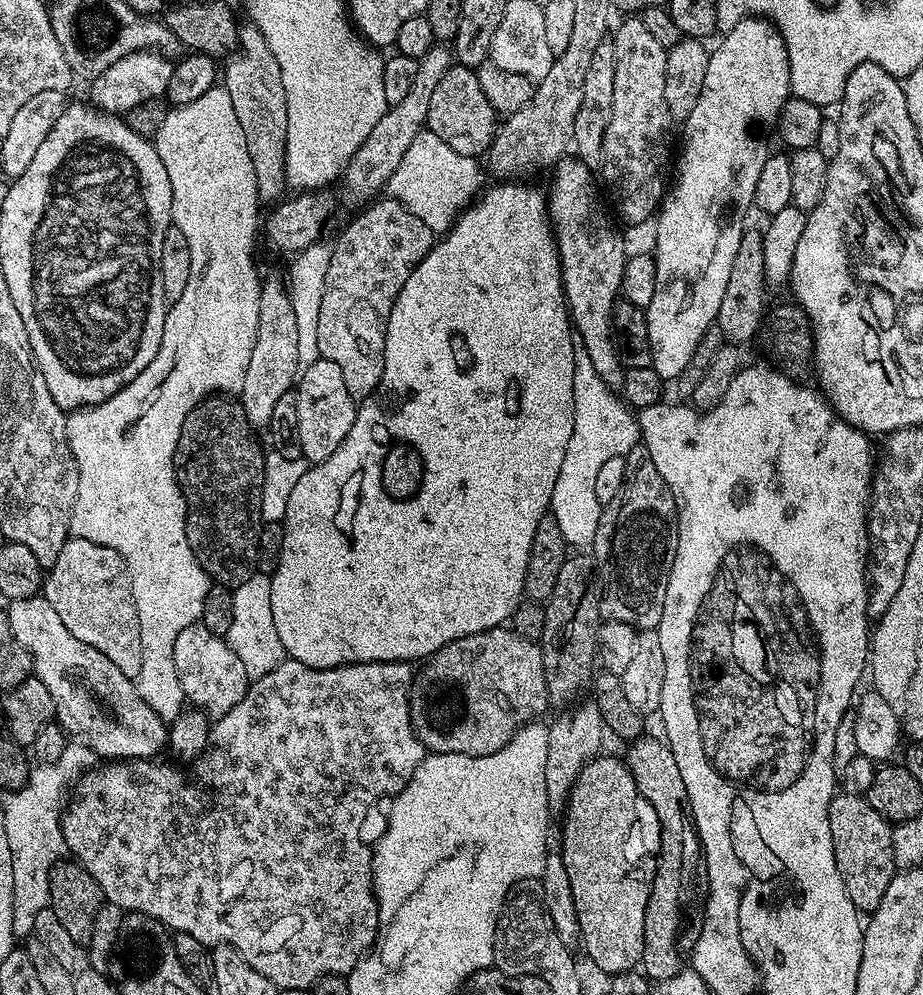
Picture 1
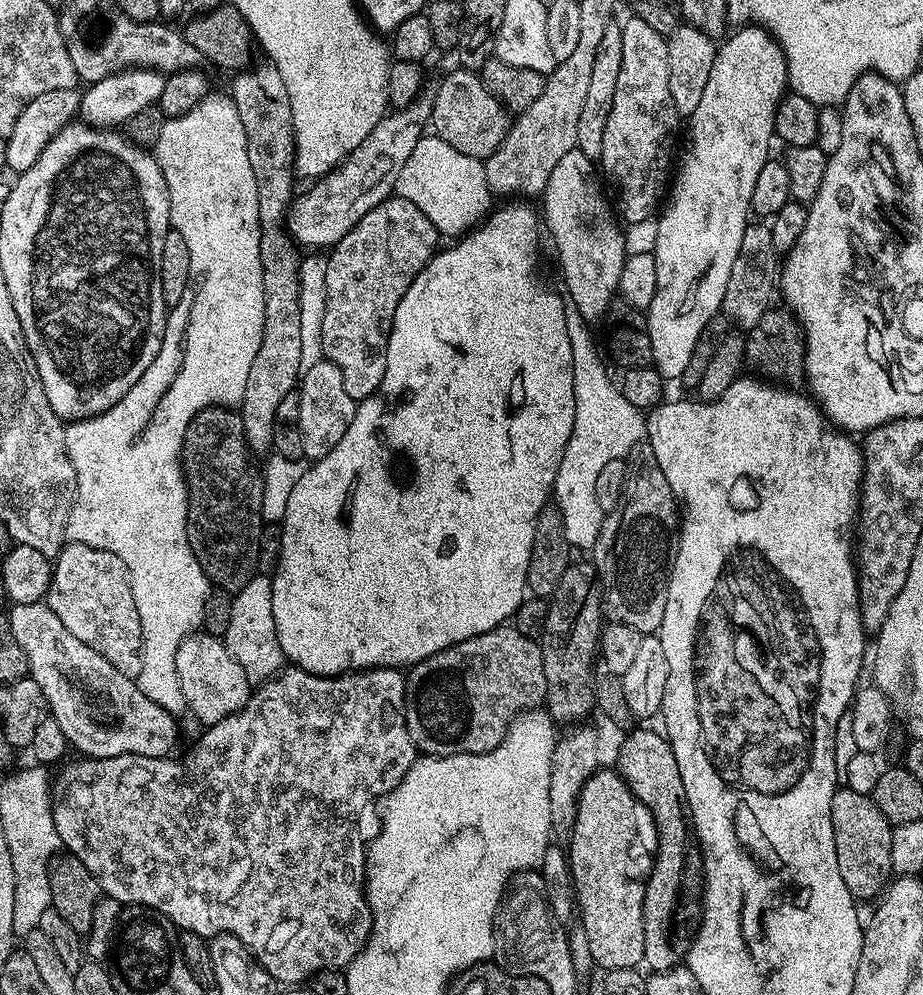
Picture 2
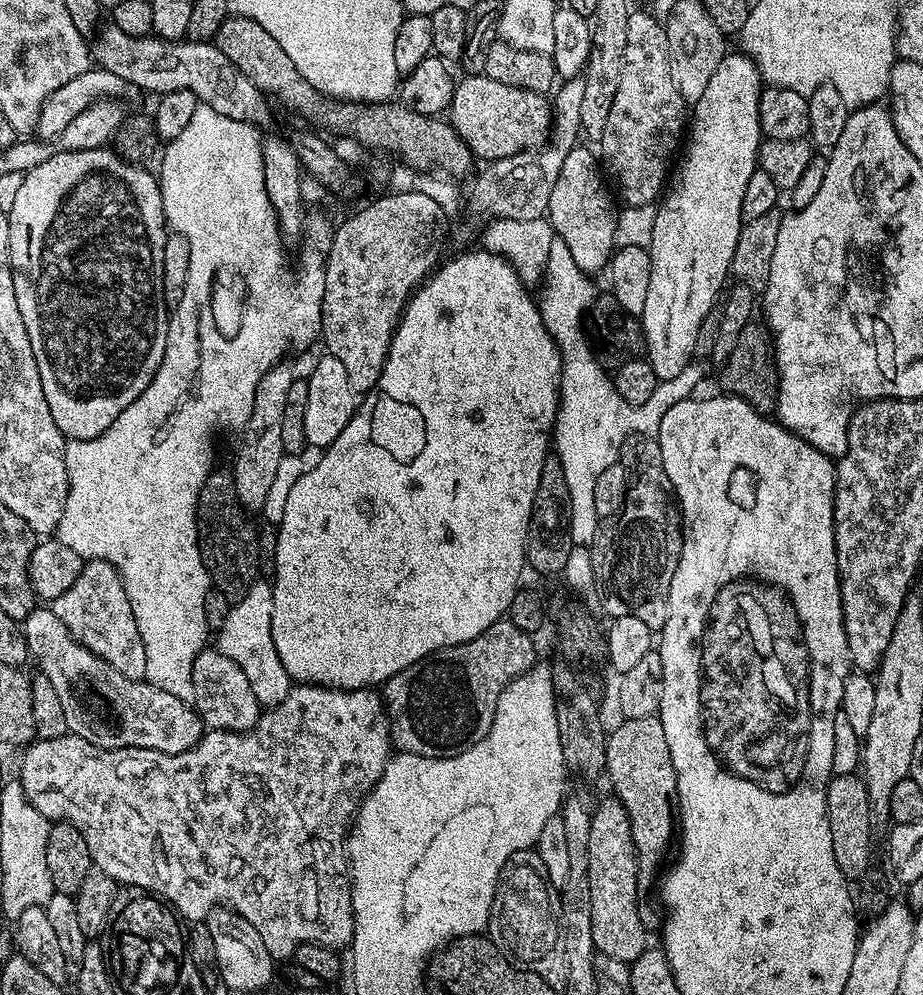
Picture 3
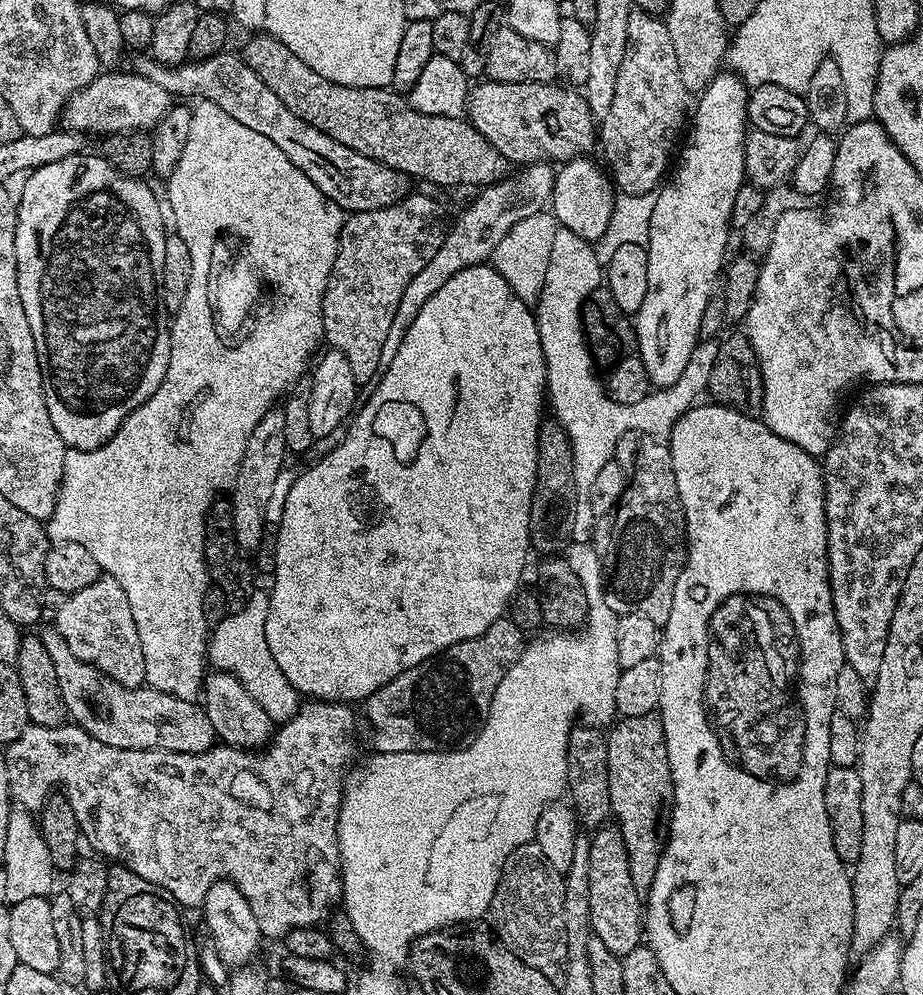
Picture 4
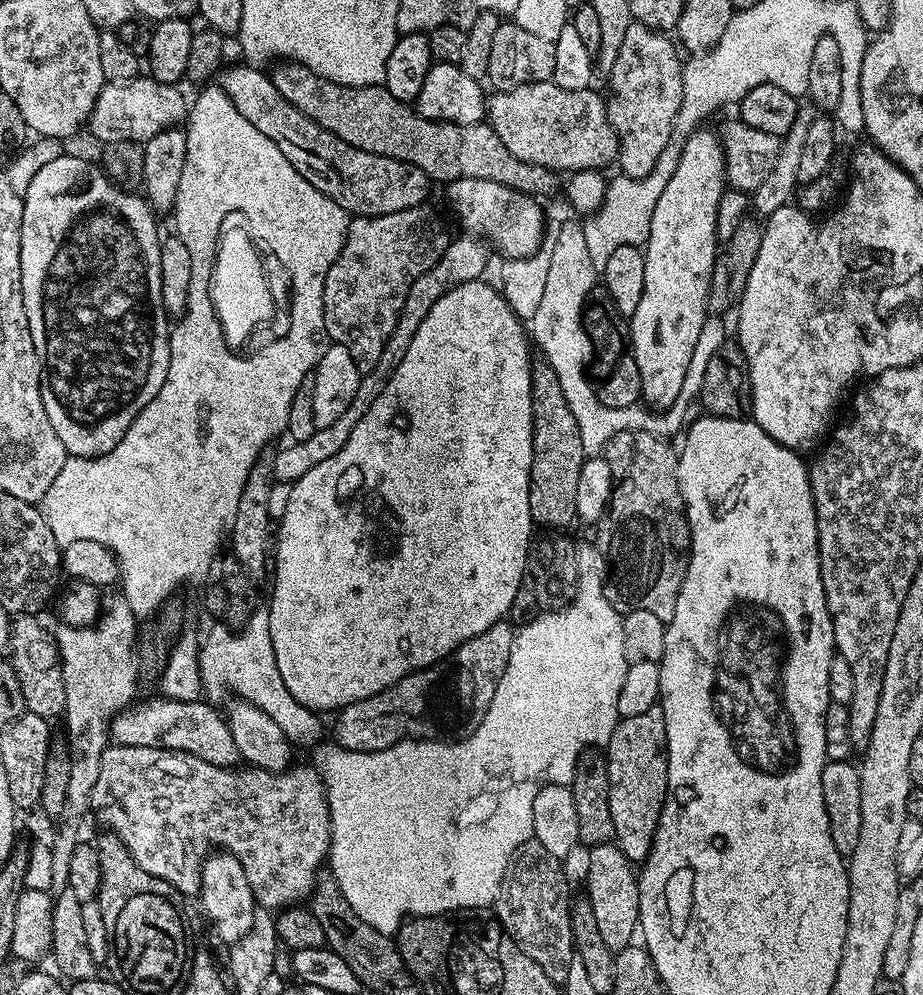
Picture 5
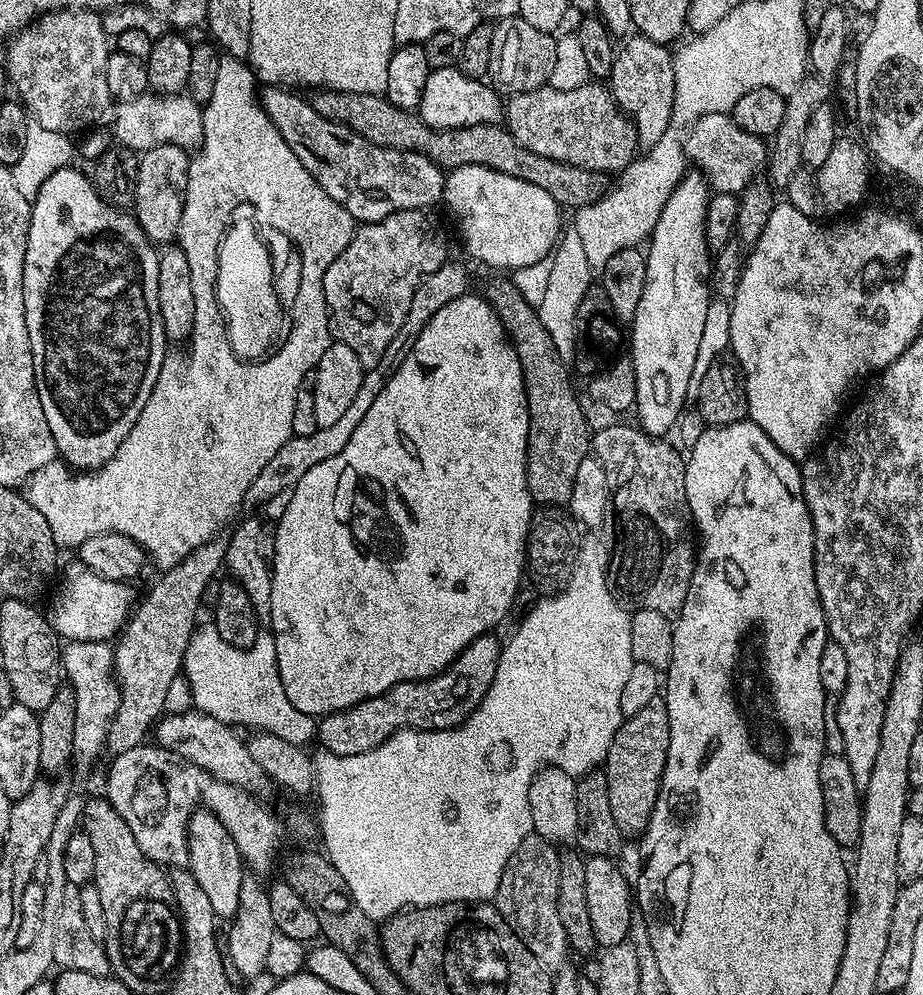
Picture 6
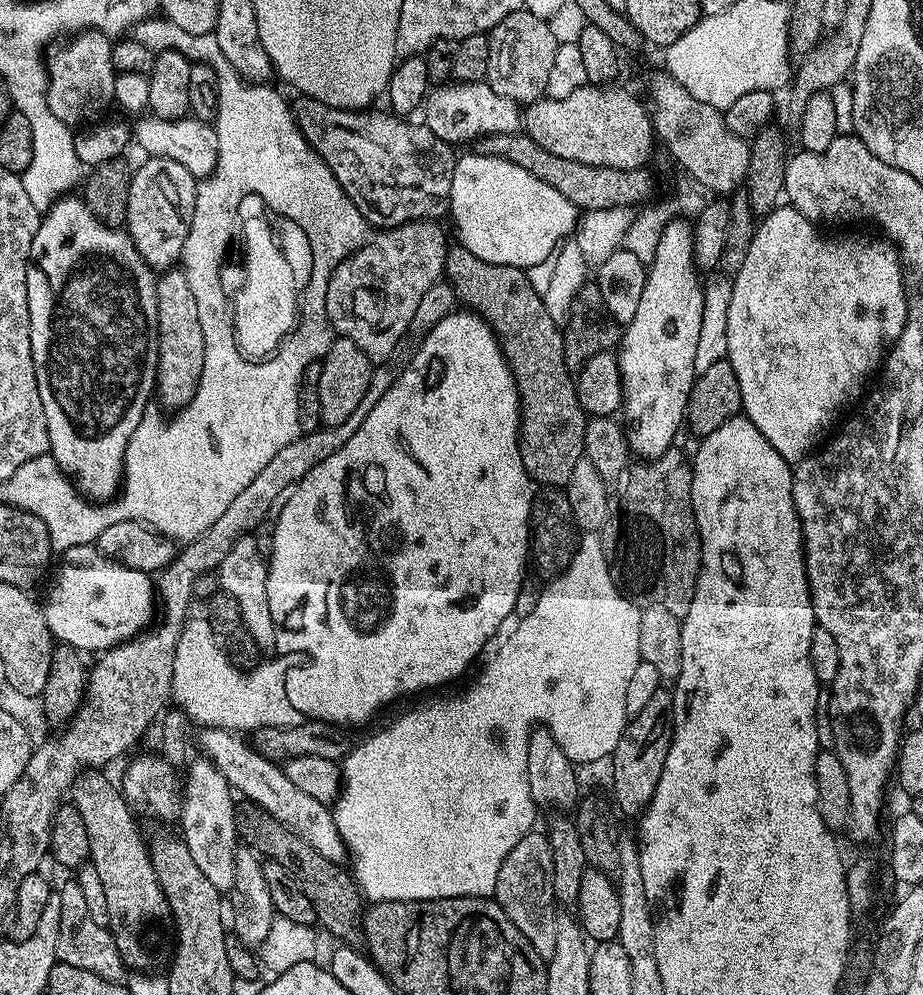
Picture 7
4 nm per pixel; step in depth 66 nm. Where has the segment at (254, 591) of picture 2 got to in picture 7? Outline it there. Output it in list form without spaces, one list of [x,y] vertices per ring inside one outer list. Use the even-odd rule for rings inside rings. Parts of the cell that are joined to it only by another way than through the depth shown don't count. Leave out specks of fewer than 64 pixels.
[[[195,616],[184,621],[184,629],[178,638],[178,646],[174,650],[171,695],[174,704],[176,700],[175,707],[183,712],[193,725],[206,728],[222,727],[235,730],[240,734],[252,734],[256,729],[262,727],[297,727],[305,721],[305,716],[298,710],[294,710],[294,705],[290,703],[290,698],[286,695],[285,665],[279,659],[276,659],[277,661],[268,660],[272,658],[264,658],[264,661],[261,659],[259,662],[253,663],[247,670],[237,666],[228,653],[220,647],[218,633],[212,627],[211,619],[203,620],[202,617]]]

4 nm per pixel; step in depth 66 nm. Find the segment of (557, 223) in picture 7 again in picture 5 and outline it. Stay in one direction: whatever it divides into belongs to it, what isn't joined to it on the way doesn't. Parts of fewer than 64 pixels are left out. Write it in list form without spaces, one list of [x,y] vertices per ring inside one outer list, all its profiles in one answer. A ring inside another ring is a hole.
[[[462,178],[453,180],[447,185],[448,196],[452,199],[452,208],[460,215],[460,220],[465,224],[469,233],[477,237],[484,237],[493,249],[501,252],[501,257],[507,259],[524,259],[532,256],[539,250],[544,236],[546,216],[540,213],[540,208],[531,195],[515,192],[513,188],[502,186],[498,182],[490,182],[486,178]]]

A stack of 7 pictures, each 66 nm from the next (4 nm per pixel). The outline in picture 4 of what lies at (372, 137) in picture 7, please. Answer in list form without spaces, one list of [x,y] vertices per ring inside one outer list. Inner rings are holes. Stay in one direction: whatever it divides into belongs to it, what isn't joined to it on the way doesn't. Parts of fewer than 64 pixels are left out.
[[[225,50],[205,60],[192,60],[175,66],[160,64],[156,60],[145,58],[134,64],[134,70],[138,75],[150,78],[150,82],[158,82],[158,86],[162,86],[162,90],[166,90],[173,98],[188,98],[184,96],[192,95],[200,100],[214,102],[214,106],[226,110],[226,114],[230,114],[234,122],[242,122],[242,126],[250,126],[250,130],[262,134],[262,138],[270,138],[270,142],[274,142],[274,146],[278,146],[278,150],[282,150],[282,154],[290,158],[292,165],[302,170],[302,174],[306,174],[306,178],[310,178],[310,182],[314,182],[314,186],[318,186],[318,190],[322,190],[322,194],[326,194],[338,207],[343,208],[345,213],[378,210],[397,204],[399,200],[409,195],[410,180],[403,172],[387,168],[385,164],[366,158],[350,150],[350,146],[342,146],[342,142],[334,142],[334,138],[322,134],[322,130],[314,130],[310,122],[302,122],[302,118],[290,114],[290,110],[286,110],[278,94],[274,94],[274,90],[270,90],[270,86],[266,86],[266,82],[262,82],[262,78],[254,74],[254,70],[250,70],[243,55],[236,53],[235,56],[231,50]]]

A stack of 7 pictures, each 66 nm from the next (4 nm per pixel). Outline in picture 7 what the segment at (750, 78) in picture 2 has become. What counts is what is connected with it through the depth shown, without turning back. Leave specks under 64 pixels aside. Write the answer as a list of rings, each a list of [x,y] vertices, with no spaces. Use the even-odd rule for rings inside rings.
[[[684,218],[672,219],[662,230],[657,253],[647,265],[648,277],[646,286],[642,286],[638,310],[623,329],[618,345],[624,385],[622,412],[629,420],[627,447],[640,460],[658,458],[677,443],[676,435],[680,428],[682,432],[686,420],[692,383],[698,375],[694,370],[694,353],[698,350],[698,333],[704,325],[704,284],[694,263],[692,230],[693,225]]]

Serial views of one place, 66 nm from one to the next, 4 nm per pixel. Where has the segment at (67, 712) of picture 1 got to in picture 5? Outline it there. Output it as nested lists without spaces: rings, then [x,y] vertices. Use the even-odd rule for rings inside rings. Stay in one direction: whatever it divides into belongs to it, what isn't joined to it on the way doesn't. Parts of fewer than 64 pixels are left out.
[[[155,699],[148,700],[145,704],[137,703],[135,706],[129,706],[113,716],[110,736],[116,744],[143,748],[169,748],[172,752],[194,754],[202,758],[202,762],[210,762],[219,768],[231,768],[240,760],[238,746],[234,746],[234,738],[230,735],[228,723],[222,712],[216,709],[219,707],[203,699],[194,702]]]

